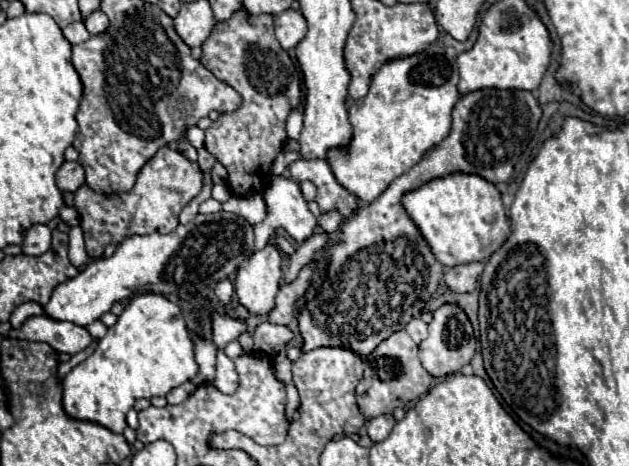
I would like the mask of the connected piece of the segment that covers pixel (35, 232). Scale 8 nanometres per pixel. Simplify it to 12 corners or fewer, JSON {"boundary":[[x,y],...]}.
{"boundary":[[32,225],[22,243],[26,255],[50,249],[48,225]]}

